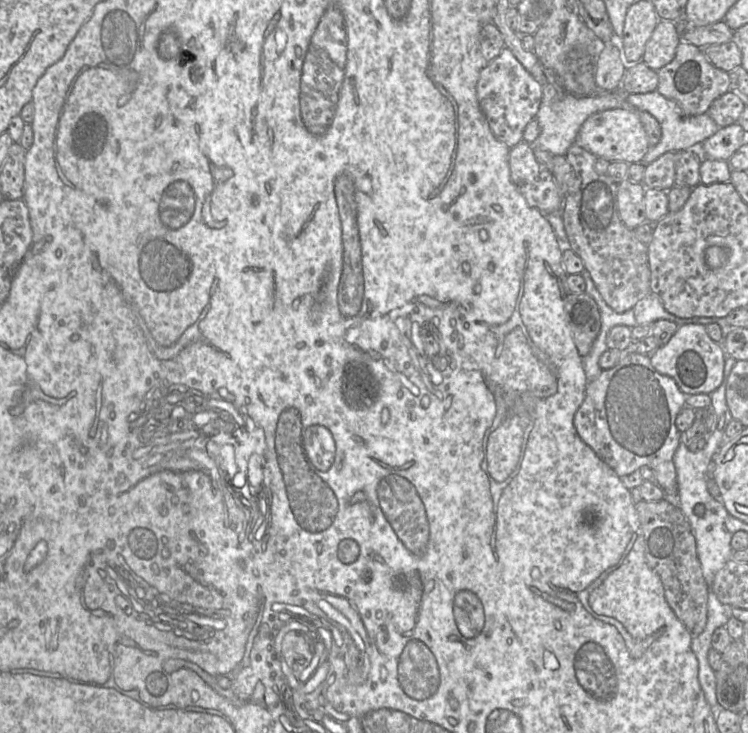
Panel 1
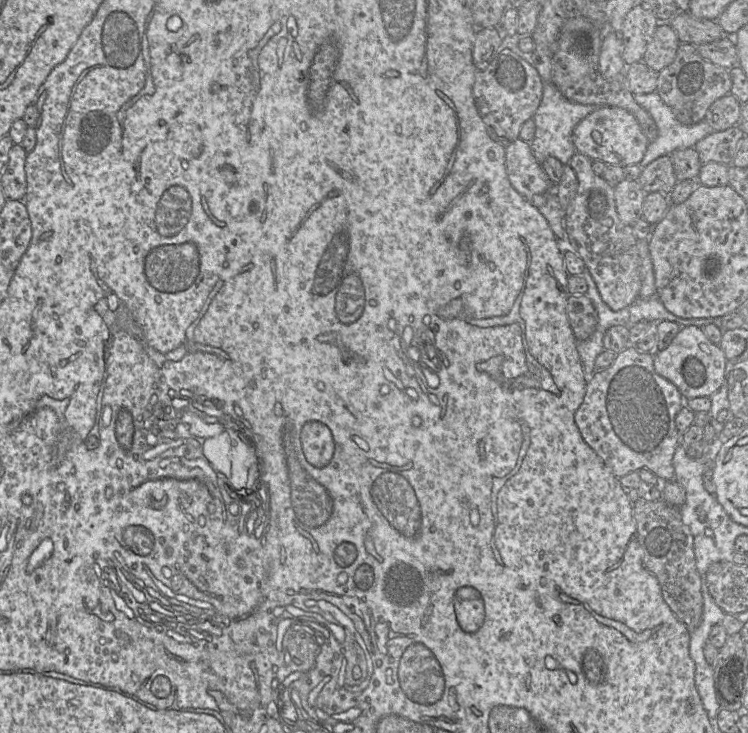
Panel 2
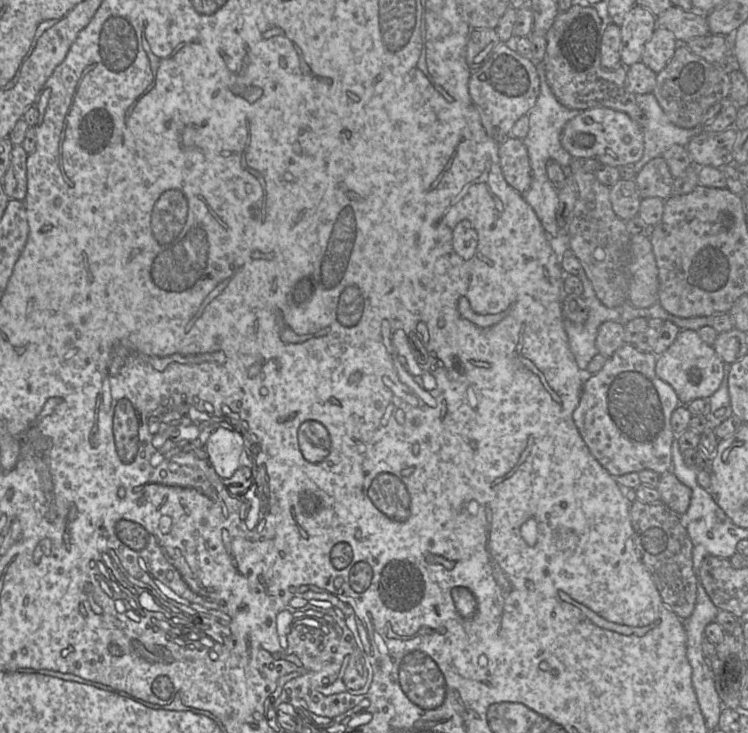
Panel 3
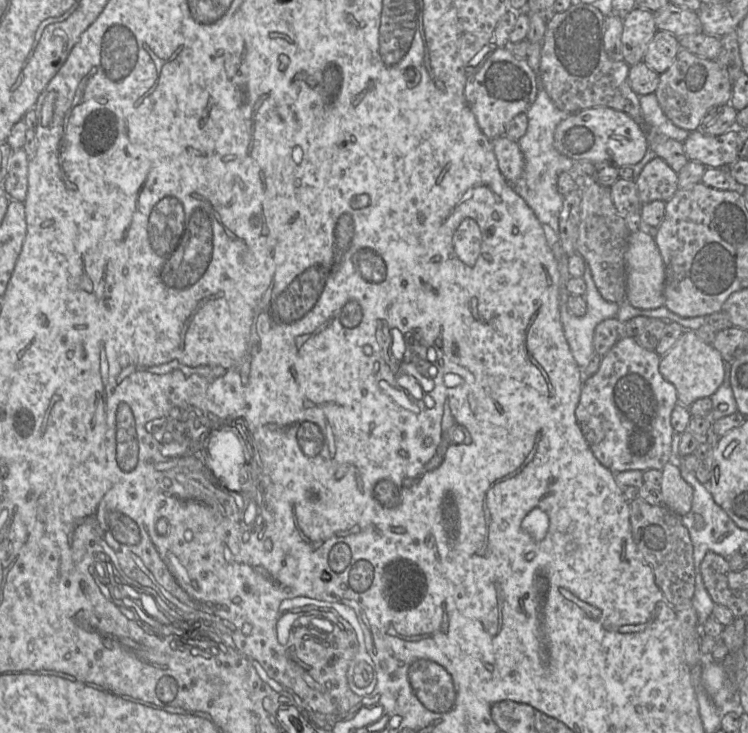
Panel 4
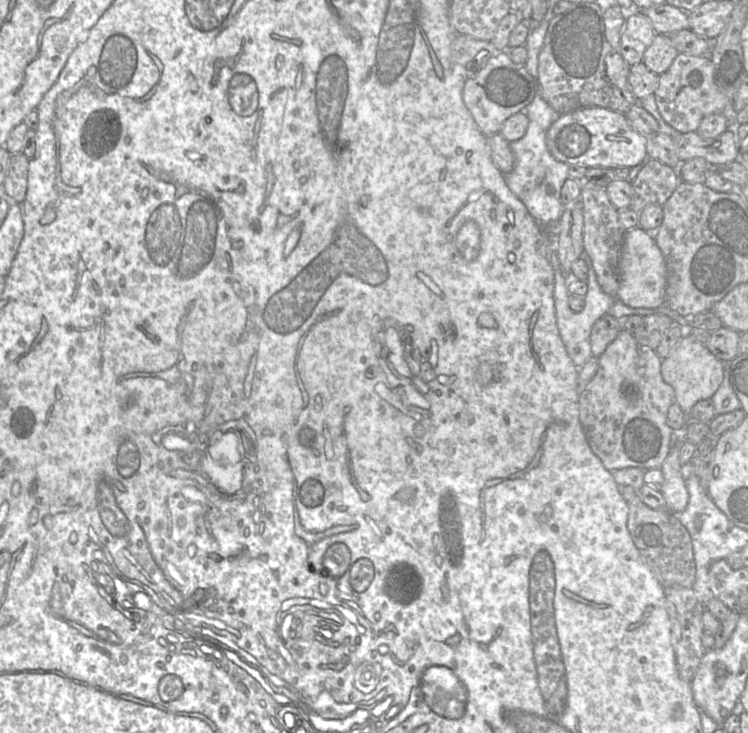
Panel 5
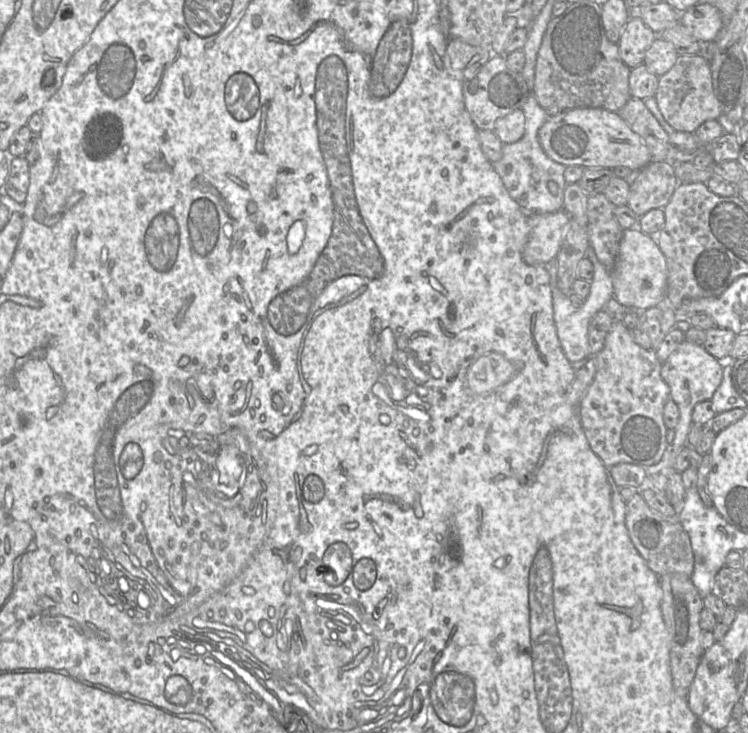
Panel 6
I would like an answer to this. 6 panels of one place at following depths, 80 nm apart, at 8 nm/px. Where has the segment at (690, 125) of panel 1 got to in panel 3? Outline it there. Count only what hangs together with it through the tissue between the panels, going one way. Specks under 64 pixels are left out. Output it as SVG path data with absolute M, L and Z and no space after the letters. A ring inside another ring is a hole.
M651 93L646 94L638 94L636 95L636 101L642 111L644 112L646 116L646 127L643 129L644 132L644 154L642 158L637 161L634 165L624 165L624 166L633 166L634 171L638 174L639 171L652 159L656 157L662 157L662 154L664 151L666 151L668 148L670 148L672 145L682 145L686 146L689 141L696 136L698 133L700 133L702 130L700 127L694 127L694 128L681 128L674 123L670 121L662 107L660 106L659 102L657 101L657 98L655 95Z

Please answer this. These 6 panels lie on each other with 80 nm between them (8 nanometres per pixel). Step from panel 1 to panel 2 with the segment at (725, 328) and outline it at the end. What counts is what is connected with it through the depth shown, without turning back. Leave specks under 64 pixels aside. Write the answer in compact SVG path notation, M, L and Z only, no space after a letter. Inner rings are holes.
M653 296L647 299L637 299L632 305L628 307L630 312L630 325L635 325L640 321L648 322L660 322L660 321L671 321L675 322L680 326L698 326L704 327L708 324L716 325L721 334L724 329L718 318L693 318L683 319L670 313L660 301L657 296Z

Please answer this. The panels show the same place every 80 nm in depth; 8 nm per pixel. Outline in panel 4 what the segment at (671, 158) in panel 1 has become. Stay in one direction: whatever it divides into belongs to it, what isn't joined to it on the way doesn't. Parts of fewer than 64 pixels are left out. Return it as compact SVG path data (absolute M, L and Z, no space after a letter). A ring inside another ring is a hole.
M655 157L649 161L636 179L642 204L654 200L669 201L678 188L678 173L666 161Z

